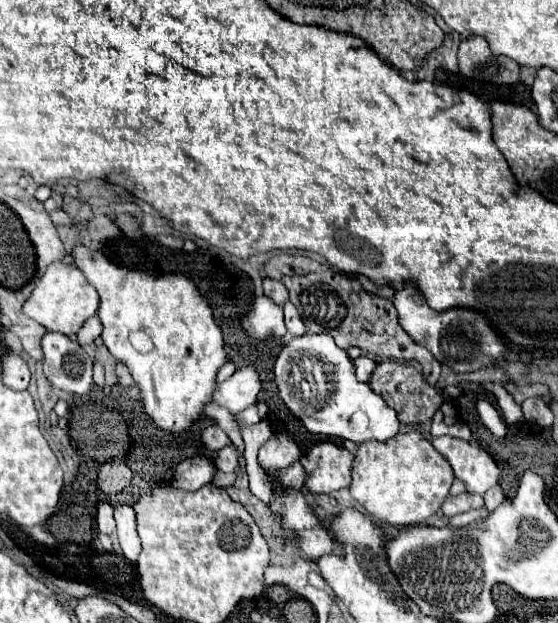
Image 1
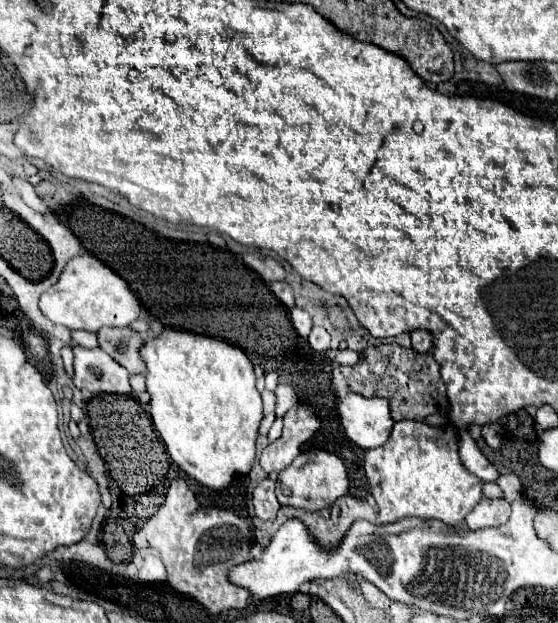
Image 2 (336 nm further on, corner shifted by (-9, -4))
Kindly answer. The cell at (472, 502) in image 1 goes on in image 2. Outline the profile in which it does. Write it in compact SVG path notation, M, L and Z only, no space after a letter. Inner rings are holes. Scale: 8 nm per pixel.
M483 498L471 510L471 514L465 518L465 522L471 530L481 530L481 528L487 528L487 526L501 526L509 520L509 516L511 516L511 504L507 500Z

